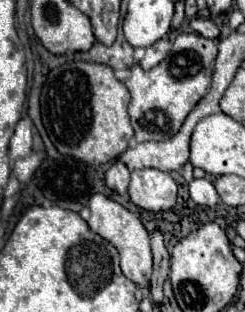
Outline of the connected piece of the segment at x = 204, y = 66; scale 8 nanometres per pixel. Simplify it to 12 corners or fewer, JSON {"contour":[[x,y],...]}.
{"contour":[[190,32],[124,84],[136,142],[168,140],[210,90],[218,46]]}

